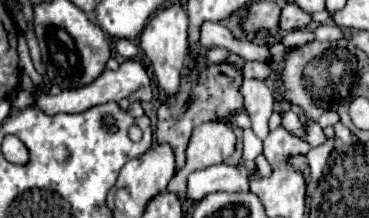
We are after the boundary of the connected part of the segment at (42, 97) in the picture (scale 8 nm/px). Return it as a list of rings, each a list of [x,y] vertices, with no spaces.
[[[22,32],[18,35],[17,49],[20,58],[20,72],[22,70],[23,74],[29,75],[37,93],[35,104],[37,105],[37,108],[41,108],[41,110],[43,110],[45,114],[49,114],[49,116],[55,116],[55,114],[59,114],[59,112],[79,114],[79,112],[89,110],[91,106],[105,104],[105,102],[119,102],[119,100],[123,100],[123,98],[129,98],[131,102],[133,102],[133,98],[137,98],[137,100],[141,100],[141,102],[153,98],[153,96],[151,96],[151,82],[149,82],[149,76],[147,76],[145,68],[143,68],[139,62],[135,62],[135,60],[125,60],[125,62],[119,66],[117,72],[113,72],[113,70],[103,70],[101,76],[97,76],[97,78],[95,78],[91,84],[87,84],[87,86],[71,88],[71,90],[63,90],[63,92],[59,92],[57,96],[51,96],[51,94],[47,94],[47,92],[42,90],[43,77],[38,74],[33,66],[27,42]]]

